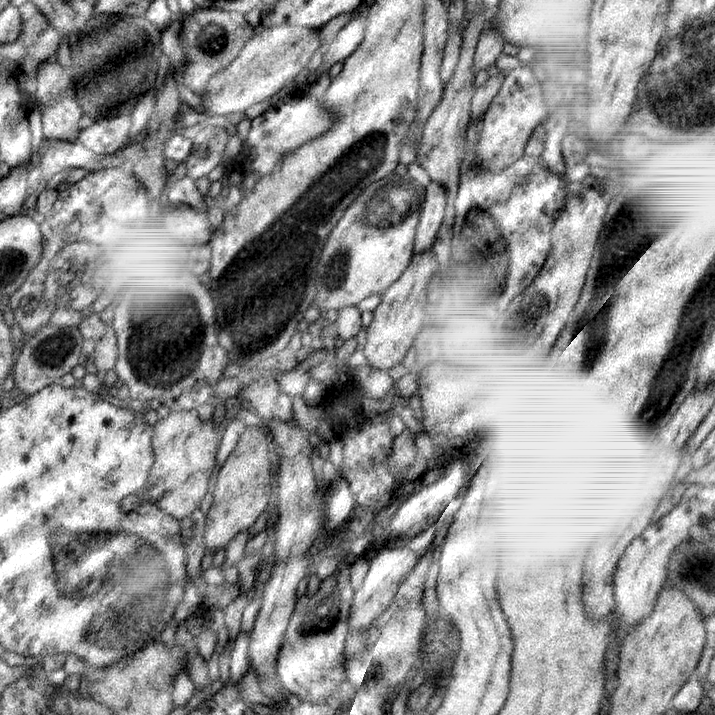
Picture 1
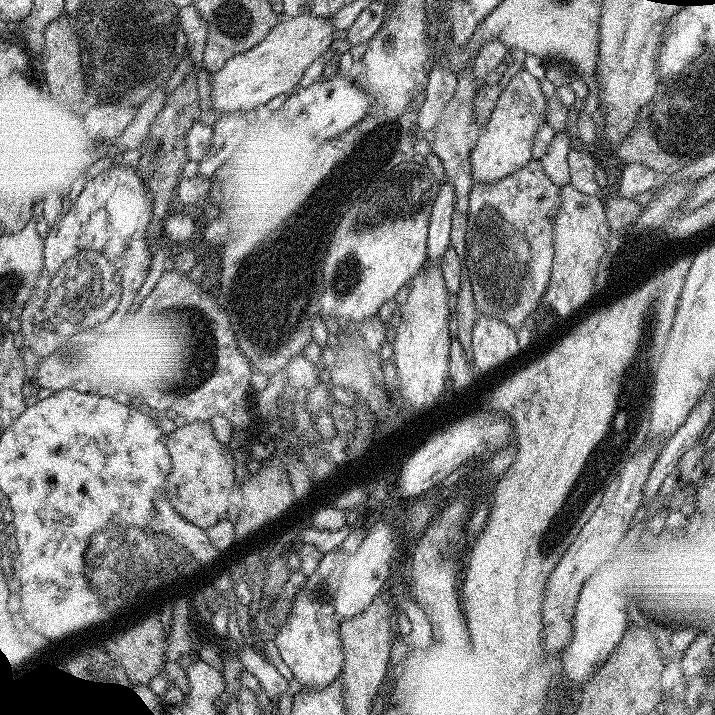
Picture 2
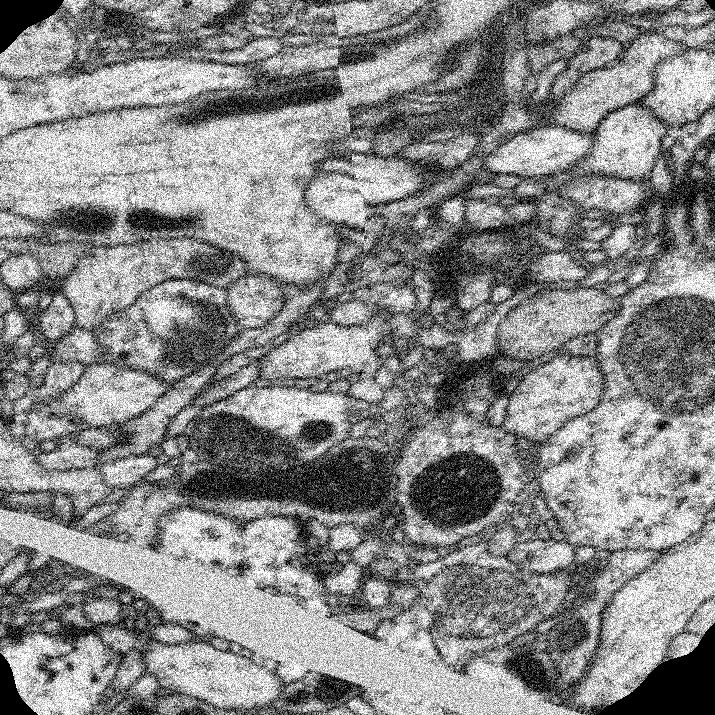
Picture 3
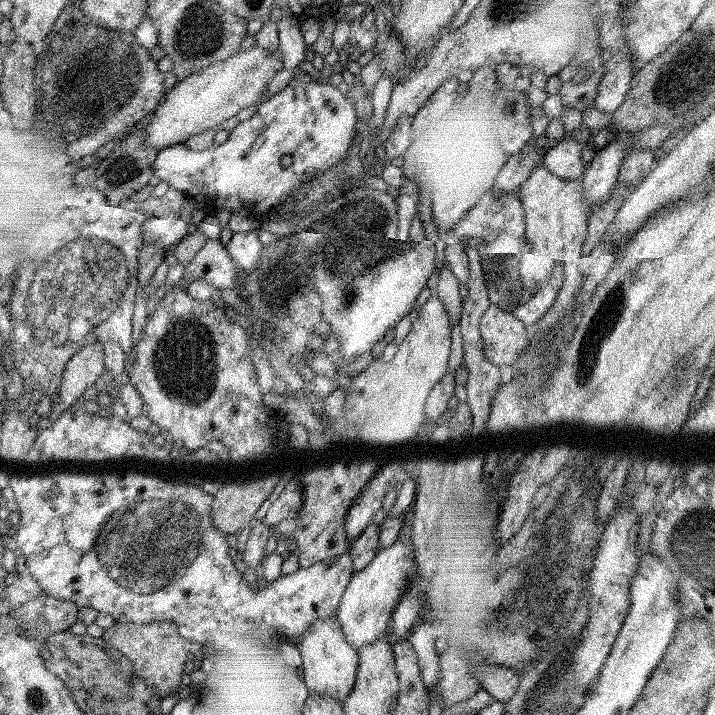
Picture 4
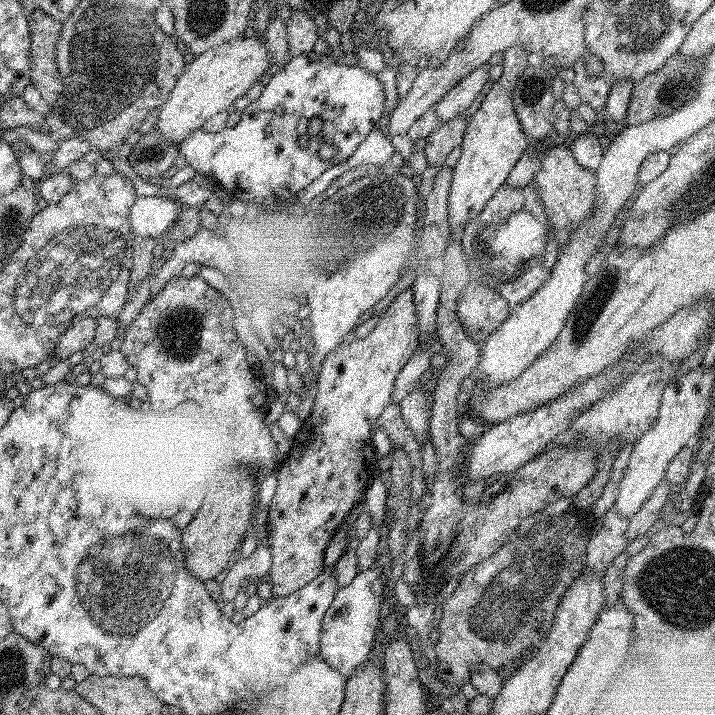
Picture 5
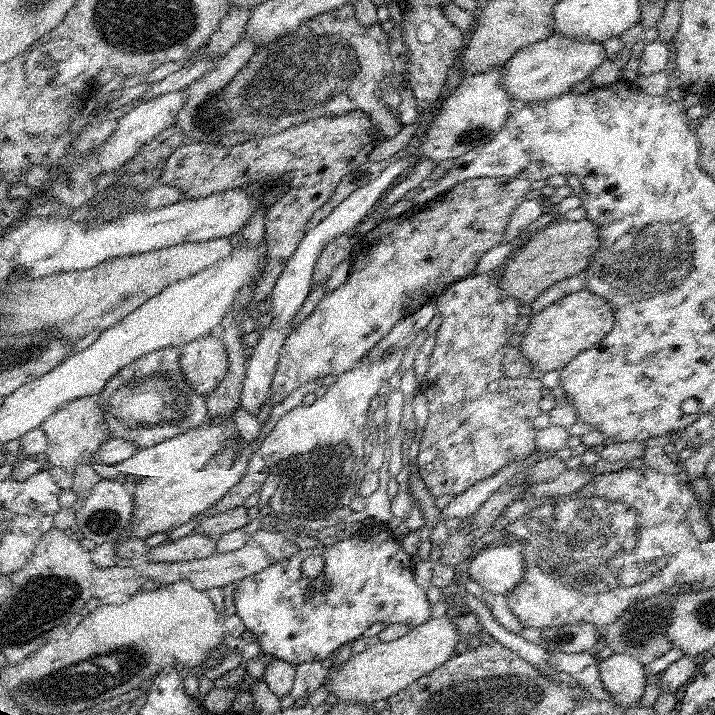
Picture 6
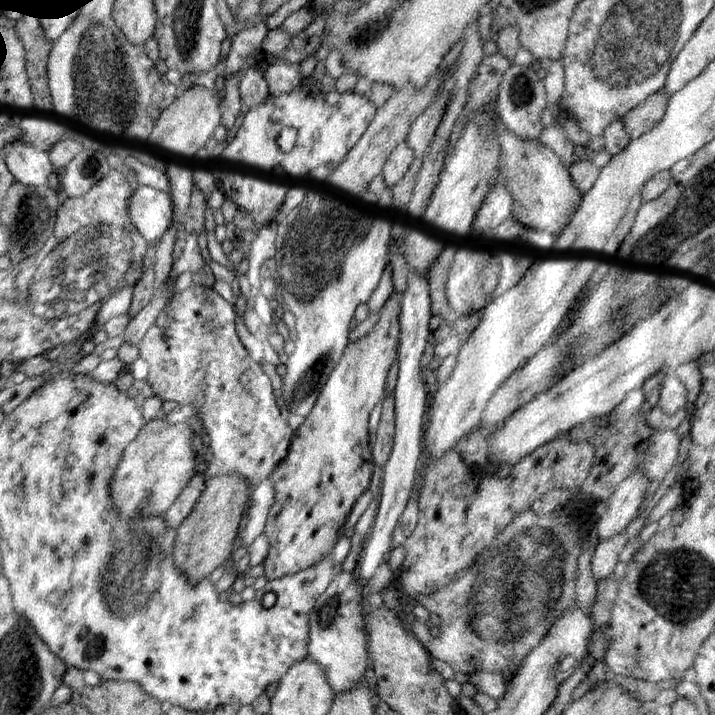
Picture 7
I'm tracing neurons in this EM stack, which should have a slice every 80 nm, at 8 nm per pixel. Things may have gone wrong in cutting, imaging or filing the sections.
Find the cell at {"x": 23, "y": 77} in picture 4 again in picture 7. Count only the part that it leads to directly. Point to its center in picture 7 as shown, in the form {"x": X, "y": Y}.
{"x": 29, "y": 28}

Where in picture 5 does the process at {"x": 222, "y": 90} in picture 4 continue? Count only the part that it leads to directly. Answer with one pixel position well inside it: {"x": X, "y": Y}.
{"x": 209, "y": 85}

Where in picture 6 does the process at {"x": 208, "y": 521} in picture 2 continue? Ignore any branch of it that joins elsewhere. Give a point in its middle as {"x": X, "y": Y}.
{"x": 556, "y": 333}

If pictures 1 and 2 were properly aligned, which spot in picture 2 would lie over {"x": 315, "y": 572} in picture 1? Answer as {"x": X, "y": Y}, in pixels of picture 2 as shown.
{"x": 313, "y": 543}

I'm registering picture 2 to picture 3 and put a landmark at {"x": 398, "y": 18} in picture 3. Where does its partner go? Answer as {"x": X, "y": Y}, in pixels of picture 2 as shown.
{"x": 545, "y": 594}

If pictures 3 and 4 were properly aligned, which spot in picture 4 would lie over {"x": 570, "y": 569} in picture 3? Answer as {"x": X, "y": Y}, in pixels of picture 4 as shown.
{"x": 49, "y": 385}

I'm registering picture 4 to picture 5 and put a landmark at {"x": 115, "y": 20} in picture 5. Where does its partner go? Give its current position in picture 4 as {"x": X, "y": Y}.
{"x": 89, "y": 44}

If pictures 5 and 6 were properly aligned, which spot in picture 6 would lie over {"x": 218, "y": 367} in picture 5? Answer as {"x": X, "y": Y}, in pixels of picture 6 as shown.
{"x": 455, "y": 399}

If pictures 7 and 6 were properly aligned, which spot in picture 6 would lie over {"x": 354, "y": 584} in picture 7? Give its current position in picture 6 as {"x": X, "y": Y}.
{"x": 439, "y": 145}

